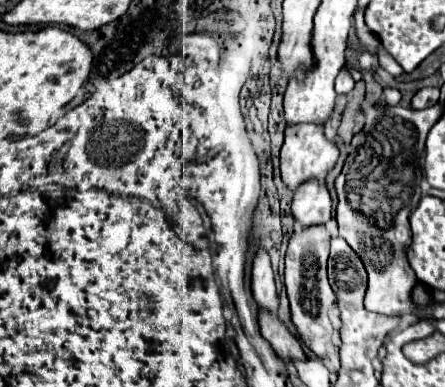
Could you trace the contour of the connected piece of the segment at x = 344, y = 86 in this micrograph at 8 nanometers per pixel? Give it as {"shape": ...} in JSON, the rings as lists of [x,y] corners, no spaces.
{"shape":[[[343,69],[343,71],[339,73],[337,81],[335,81],[335,91],[337,91],[337,95],[349,95],[349,93],[353,91],[353,87],[355,87],[353,77],[349,75],[347,69]]]}

